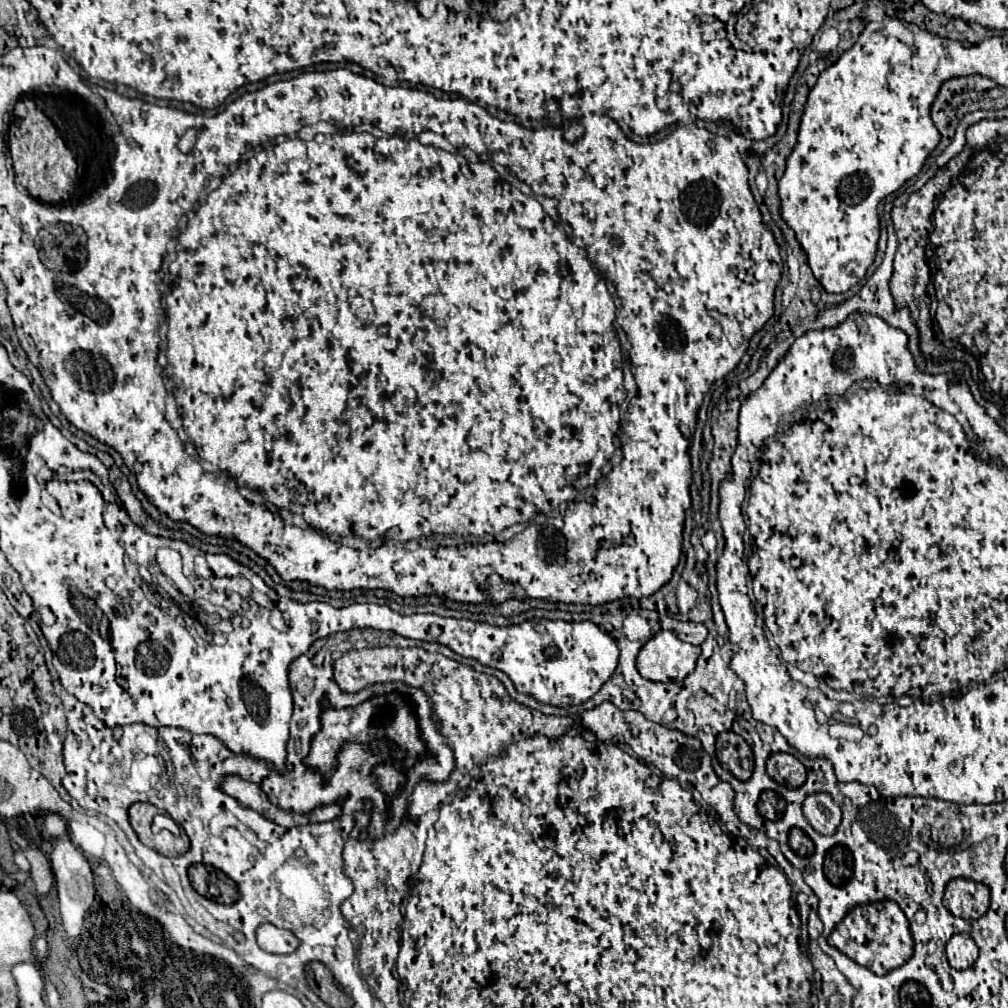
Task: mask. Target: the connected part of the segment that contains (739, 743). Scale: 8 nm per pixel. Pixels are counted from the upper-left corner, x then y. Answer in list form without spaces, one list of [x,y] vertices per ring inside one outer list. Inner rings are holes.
[[[724,731],[716,737],[716,757],[726,771],[740,781],[746,781],[754,769],[754,755],[750,745],[736,733]]]

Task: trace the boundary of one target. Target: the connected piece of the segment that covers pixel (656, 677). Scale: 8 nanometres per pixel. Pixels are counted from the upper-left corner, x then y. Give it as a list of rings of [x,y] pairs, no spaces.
[[[658,631],[638,653],[636,667],[650,681],[680,681],[694,671],[700,647],[682,641],[674,631]]]

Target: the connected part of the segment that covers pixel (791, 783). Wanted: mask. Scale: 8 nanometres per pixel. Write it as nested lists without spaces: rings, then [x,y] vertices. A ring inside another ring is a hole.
[[[772,753],[766,761],[768,775],[786,787],[800,787],[806,781],[804,765],[790,753]]]

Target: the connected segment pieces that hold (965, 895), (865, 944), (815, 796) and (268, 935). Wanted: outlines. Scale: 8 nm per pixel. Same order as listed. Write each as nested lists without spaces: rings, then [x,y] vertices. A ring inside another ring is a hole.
[[[952,879],[944,891],[944,905],[956,917],[980,919],[988,911],[990,889],[972,879]]]
[[[874,901],[866,905],[852,907],[846,917],[832,929],[828,943],[854,959],[856,963],[868,967],[876,975],[884,975],[900,965],[904,965],[914,953],[914,941],[910,935],[910,925],[896,901]]]
[[[812,793],[802,803],[802,813],[808,823],[822,835],[832,835],[840,825],[842,811],[828,793]]]
[[[264,923],[256,929],[256,941],[264,951],[278,953],[278,955],[292,953],[296,949],[296,945],[300,945],[300,941],[294,937],[292,931],[278,929],[270,923]]]

